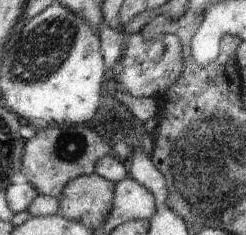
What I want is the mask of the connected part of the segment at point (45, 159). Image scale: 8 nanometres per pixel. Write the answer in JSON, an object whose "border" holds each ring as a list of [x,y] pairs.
{"border":[[[43,124],[36,128],[35,136],[24,145],[20,172],[26,175],[37,195],[58,198],[68,181],[94,173],[96,161],[109,154],[113,154],[112,148],[91,126],[83,124],[56,127]]]}

